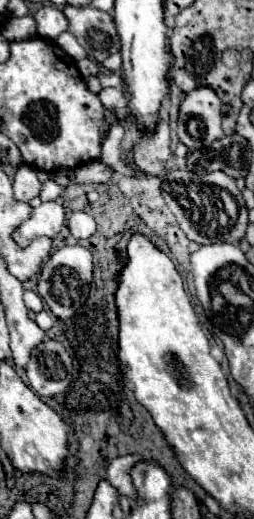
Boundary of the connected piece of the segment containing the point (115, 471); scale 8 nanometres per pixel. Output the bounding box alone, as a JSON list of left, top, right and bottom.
[107,456,141,498]

